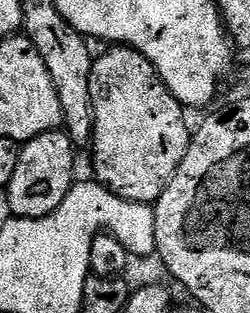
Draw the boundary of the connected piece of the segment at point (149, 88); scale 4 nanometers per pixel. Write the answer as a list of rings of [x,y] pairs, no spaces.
[[[112,46],[107,50],[93,59],[90,74],[94,179],[118,198],[155,205],[188,153],[190,127],[184,121],[186,109],[170,94],[141,52],[127,46]]]

